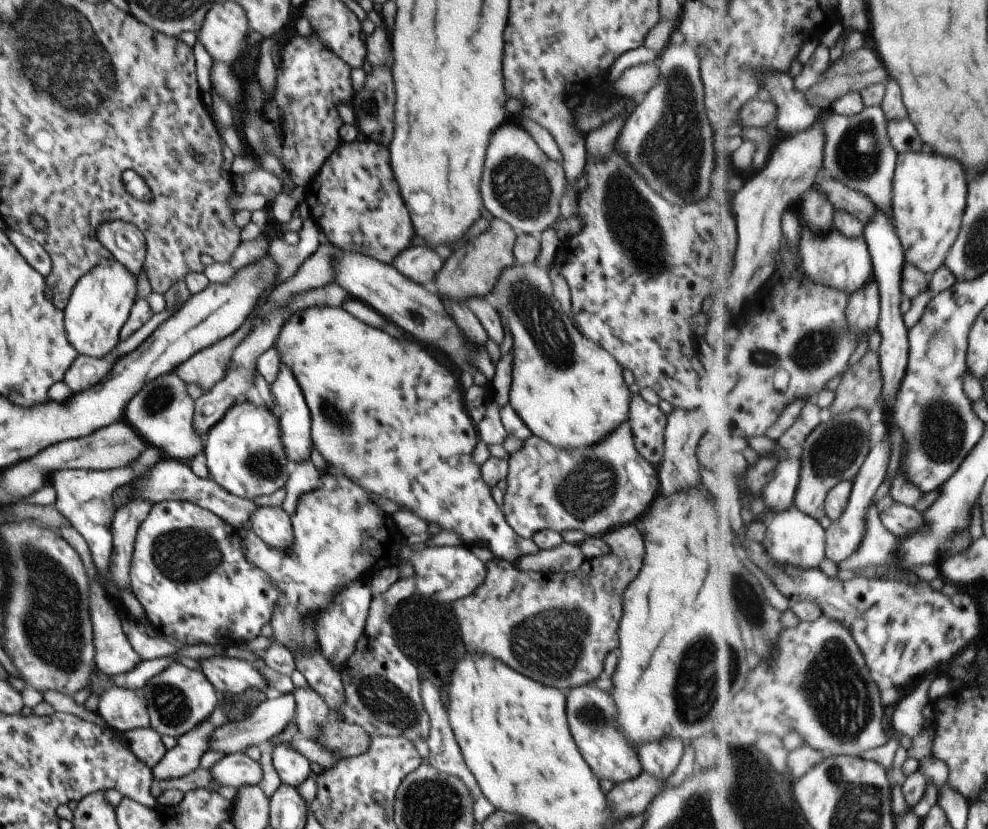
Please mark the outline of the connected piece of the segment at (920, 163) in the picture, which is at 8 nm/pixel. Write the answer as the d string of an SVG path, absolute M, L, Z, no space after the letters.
M912 151L899 154L894 186L895 223L907 258L910 264L931 276L946 265L946 258L964 229L968 210L968 174L954 158Z

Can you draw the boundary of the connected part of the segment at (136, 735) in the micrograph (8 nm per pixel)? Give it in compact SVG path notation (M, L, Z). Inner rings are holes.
M152 728L128 730L122 736L134 756L151 768L156 766L167 752L161 736Z

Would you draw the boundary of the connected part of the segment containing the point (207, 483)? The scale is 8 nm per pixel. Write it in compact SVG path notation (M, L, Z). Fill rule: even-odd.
M162 458L152 466L150 474L146 474L142 478L138 477L130 480L123 486L120 486L118 490L114 490L114 494L112 494L114 512L118 512L120 506L124 506L124 504L128 504L130 500L136 500L136 498L148 500L152 504L174 499L193 502L206 510L210 510L210 512L214 512L216 516L219 516L224 522L228 522L230 526L233 526L237 530L244 528L248 524L250 514L256 510L257 506L251 500L230 494L230 492L224 490L214 479L200 478L186 464L168 458Z

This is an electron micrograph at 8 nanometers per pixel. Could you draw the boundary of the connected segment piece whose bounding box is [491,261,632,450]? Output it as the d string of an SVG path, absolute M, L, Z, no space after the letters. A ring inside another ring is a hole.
M515 261L510 264L510 268L502 270L502 276L491 292L498 299L497 313L506 319L513 341L509 405L528 425L533 435L562 450L576 450L602 442L626 421L632 394L622 378L620 362L614 360L614 356L598 346L598 343L580 334L572 318L562 312L560 302L553 295L548 270L540 268L535 262L520 264Z

